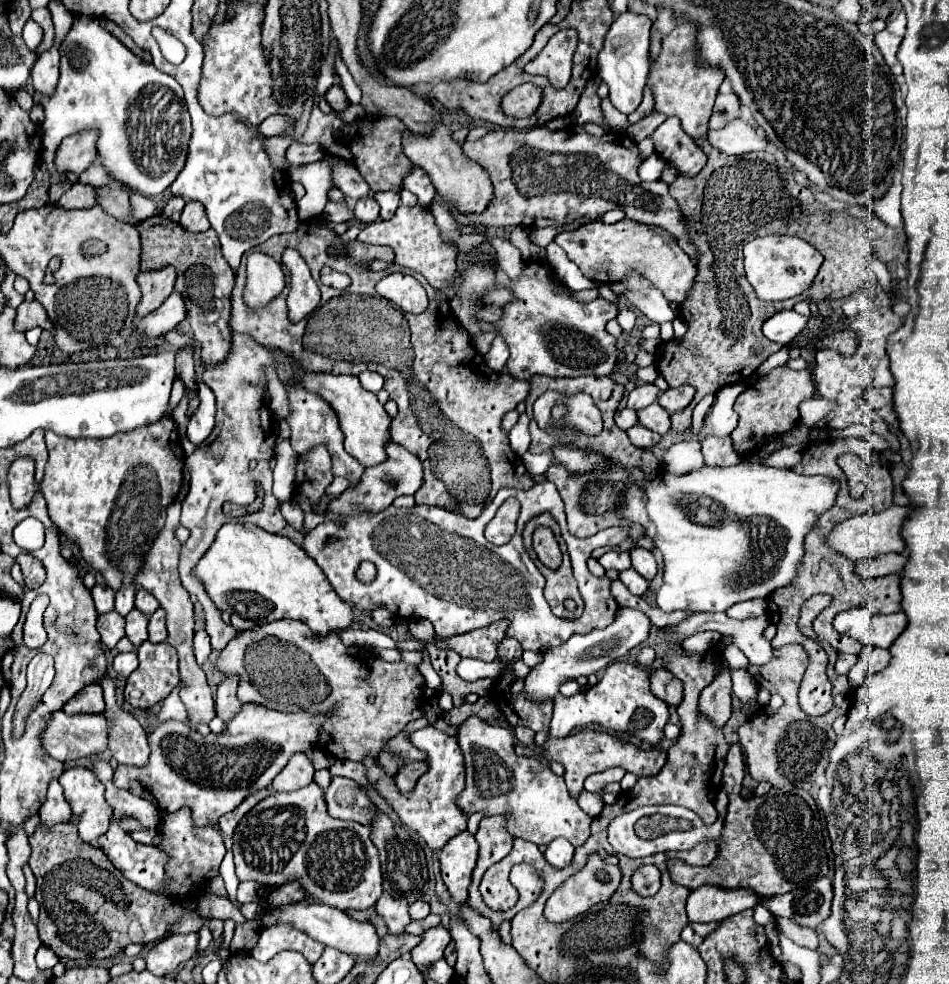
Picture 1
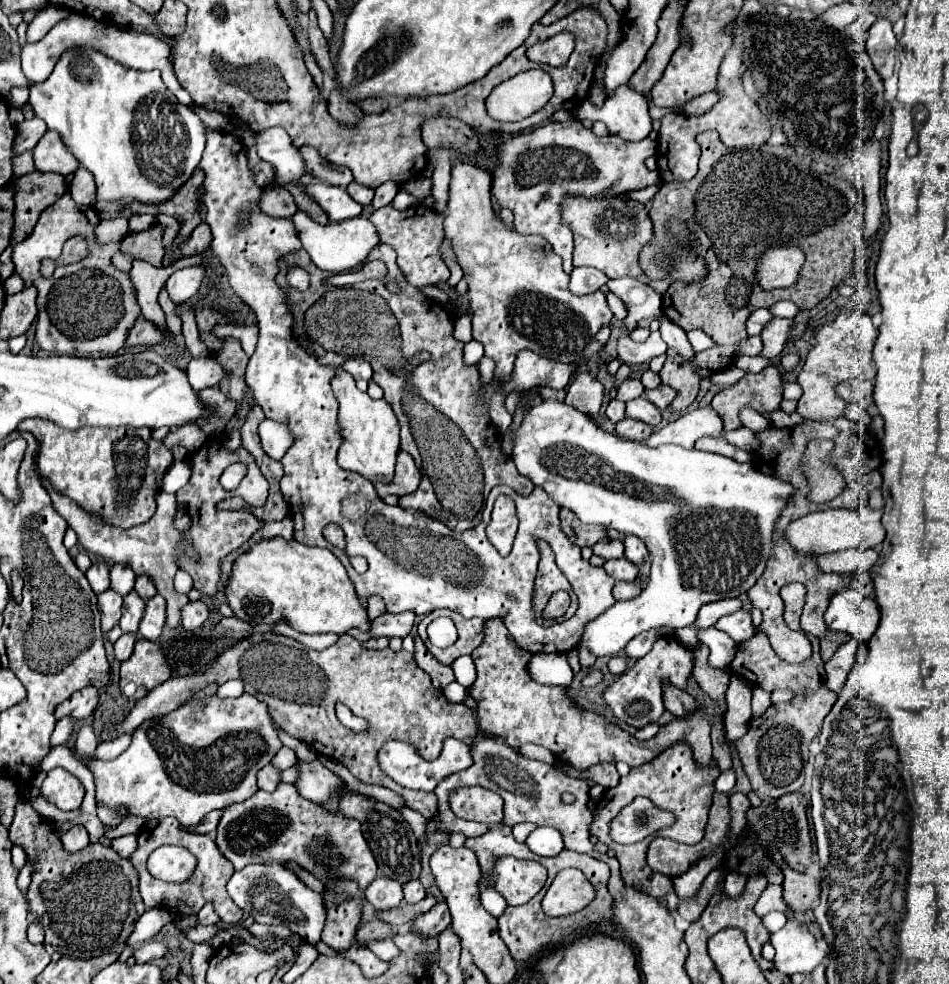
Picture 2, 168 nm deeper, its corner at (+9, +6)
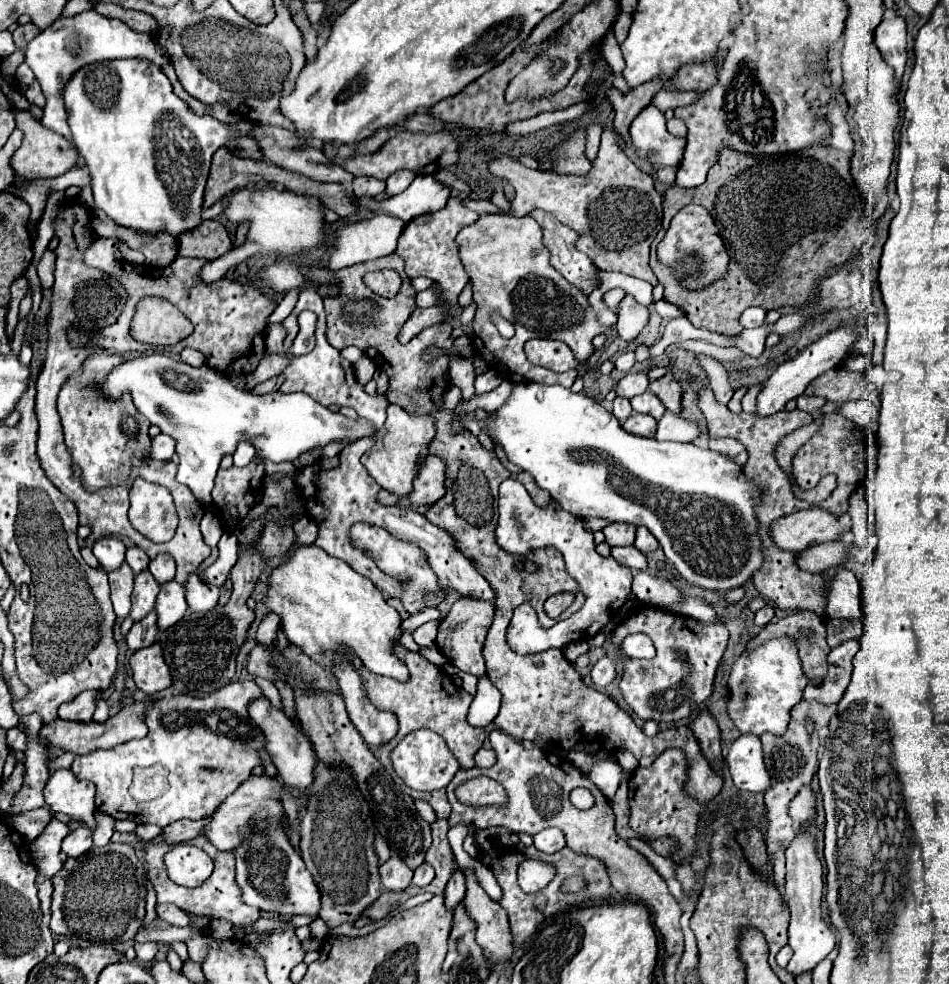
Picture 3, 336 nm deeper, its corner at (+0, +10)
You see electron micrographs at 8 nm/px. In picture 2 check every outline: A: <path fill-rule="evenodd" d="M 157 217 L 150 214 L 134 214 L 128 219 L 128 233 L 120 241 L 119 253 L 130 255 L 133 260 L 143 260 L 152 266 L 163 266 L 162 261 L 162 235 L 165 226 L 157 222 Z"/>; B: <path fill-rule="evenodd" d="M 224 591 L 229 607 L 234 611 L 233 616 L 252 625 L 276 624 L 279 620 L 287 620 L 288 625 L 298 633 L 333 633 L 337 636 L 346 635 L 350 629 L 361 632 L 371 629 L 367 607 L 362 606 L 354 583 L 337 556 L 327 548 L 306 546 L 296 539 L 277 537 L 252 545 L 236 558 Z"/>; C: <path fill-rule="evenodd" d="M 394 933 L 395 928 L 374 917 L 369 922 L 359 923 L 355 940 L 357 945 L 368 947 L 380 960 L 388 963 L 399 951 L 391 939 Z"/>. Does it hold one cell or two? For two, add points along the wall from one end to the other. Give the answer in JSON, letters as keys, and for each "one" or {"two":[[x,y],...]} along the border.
{"A":{"two":[[157,223],[143,231],[130,231],[128,233]]},"B":"one","C":{"two":[[390,938],[371,939],[366,944],[367,946]]}}

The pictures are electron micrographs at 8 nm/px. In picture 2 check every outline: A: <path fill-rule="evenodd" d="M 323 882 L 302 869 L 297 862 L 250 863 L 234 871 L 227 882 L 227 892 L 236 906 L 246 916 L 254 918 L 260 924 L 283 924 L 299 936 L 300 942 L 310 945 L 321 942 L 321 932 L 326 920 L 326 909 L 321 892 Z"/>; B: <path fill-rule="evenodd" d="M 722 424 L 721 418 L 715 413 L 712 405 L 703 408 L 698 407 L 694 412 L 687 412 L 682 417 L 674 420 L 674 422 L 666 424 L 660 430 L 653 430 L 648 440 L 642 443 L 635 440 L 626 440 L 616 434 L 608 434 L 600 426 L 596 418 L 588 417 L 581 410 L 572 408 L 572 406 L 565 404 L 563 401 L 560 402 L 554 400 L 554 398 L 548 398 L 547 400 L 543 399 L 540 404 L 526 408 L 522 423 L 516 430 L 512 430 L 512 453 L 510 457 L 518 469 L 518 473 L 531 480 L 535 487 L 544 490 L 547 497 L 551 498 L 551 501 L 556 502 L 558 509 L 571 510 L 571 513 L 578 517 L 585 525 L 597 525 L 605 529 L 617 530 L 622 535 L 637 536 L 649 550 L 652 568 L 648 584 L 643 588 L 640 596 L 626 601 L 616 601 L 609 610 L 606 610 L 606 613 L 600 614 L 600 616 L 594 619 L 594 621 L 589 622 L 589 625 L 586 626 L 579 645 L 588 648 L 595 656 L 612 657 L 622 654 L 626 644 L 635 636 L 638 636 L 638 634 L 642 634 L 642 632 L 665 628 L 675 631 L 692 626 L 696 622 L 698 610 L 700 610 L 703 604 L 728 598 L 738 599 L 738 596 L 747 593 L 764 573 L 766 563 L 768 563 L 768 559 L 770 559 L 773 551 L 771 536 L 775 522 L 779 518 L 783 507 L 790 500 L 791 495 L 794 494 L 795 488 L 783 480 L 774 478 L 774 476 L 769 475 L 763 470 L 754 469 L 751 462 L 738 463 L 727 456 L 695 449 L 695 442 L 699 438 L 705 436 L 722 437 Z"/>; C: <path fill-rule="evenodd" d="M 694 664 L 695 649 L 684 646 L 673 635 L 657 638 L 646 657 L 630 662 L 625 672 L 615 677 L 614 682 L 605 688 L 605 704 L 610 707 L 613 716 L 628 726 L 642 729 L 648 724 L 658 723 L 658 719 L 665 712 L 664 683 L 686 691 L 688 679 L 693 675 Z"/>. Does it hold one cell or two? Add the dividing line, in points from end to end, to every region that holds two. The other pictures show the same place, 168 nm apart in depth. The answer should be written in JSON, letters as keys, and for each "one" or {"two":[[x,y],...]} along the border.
{"A":{"two":[[283,865],[311,889],[320,894]]},"B":{"two":[[645,444],[654,446],[662,443],[674,443],[694,449]]},"C":"one"}

